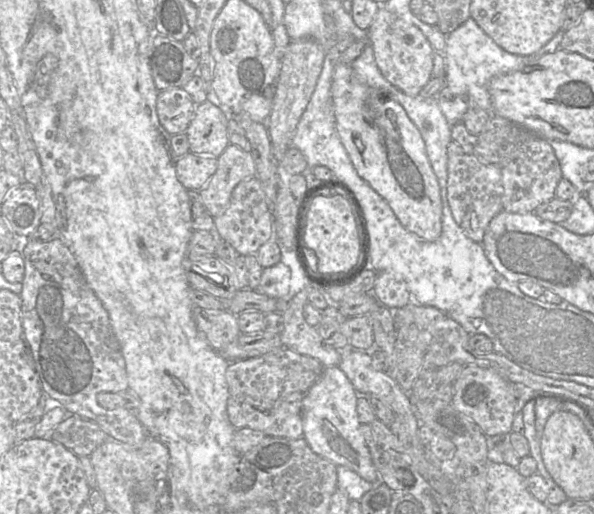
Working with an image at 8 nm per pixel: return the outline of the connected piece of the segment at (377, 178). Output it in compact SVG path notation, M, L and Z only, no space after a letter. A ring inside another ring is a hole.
M343 63L334 67L331 99L337 133L358 175L385 199L405 229L425 241L436 241L442 232L440 187L427 157L424 140L404 108L389 91L361 83L352 66Z

